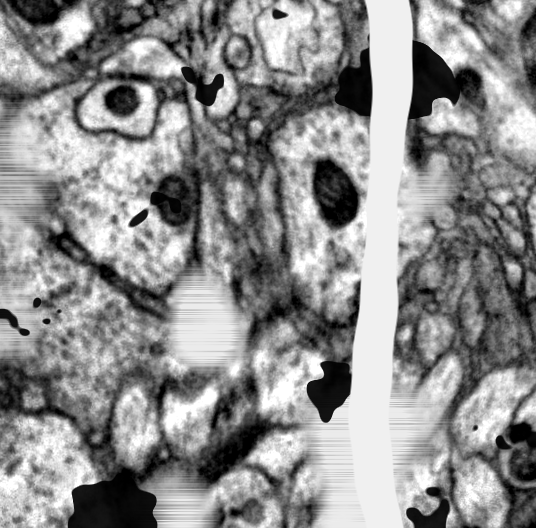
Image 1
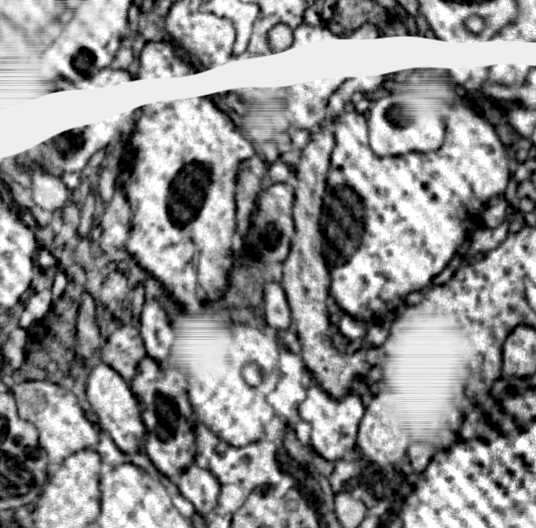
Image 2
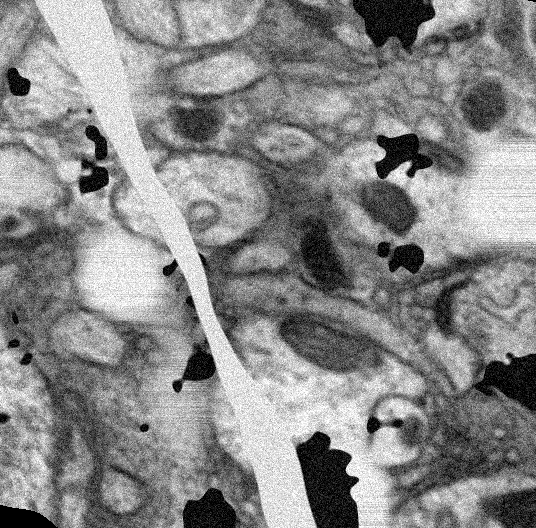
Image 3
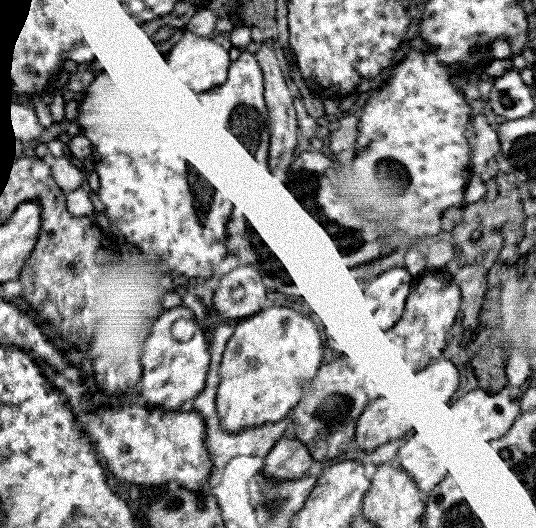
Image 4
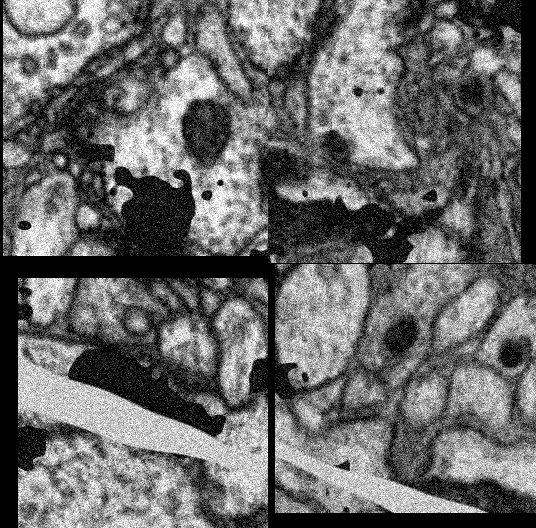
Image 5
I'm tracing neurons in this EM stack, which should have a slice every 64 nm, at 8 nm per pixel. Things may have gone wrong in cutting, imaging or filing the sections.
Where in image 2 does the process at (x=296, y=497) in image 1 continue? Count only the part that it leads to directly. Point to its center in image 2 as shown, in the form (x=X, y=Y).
(x=199, y=485)

